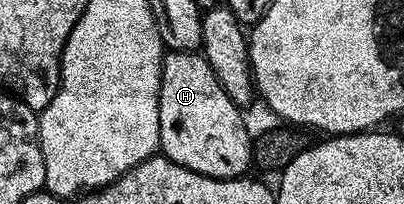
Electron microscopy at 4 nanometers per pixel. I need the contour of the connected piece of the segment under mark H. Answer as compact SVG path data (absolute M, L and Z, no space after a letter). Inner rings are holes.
M173 50L165 53L160 73L158 124L163 157L211 178L243 178L253 165L253 135L248 135L241 107L226 96L214 68L203 53Z

